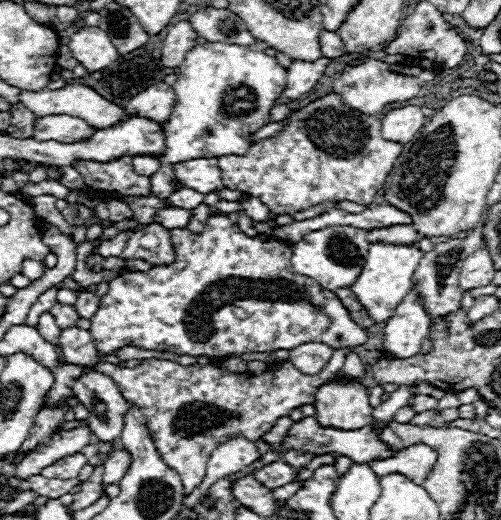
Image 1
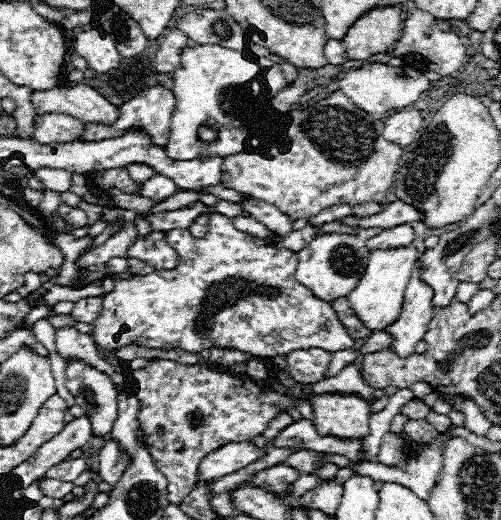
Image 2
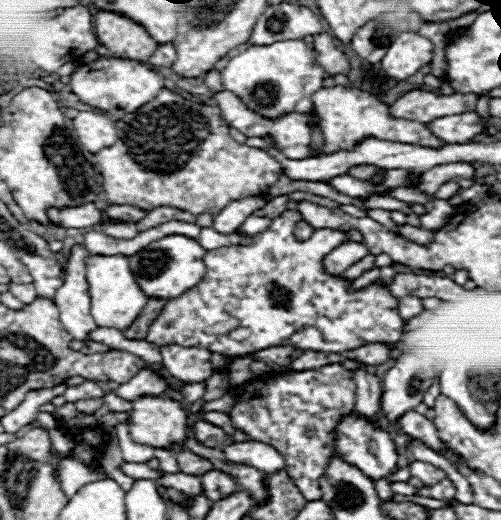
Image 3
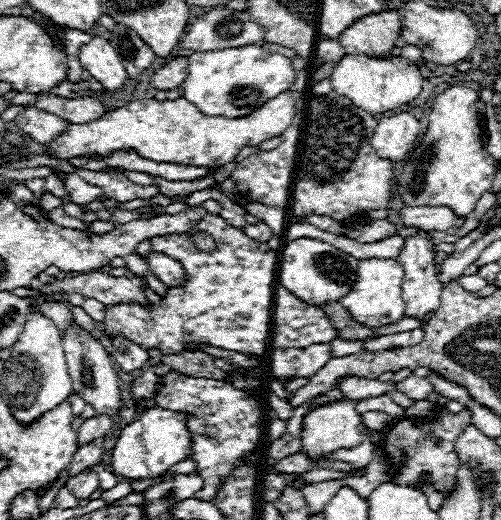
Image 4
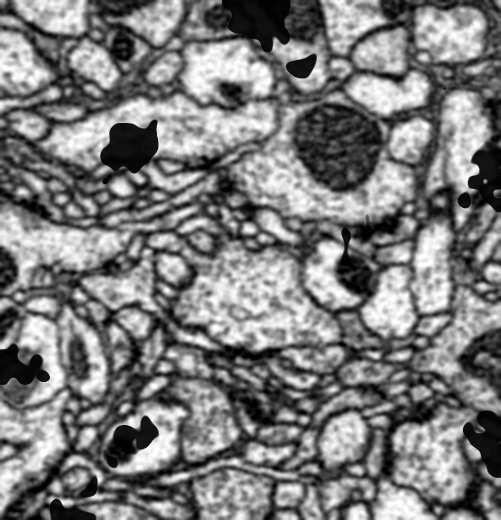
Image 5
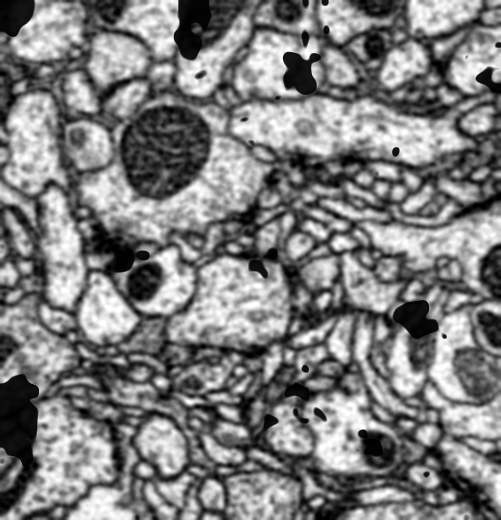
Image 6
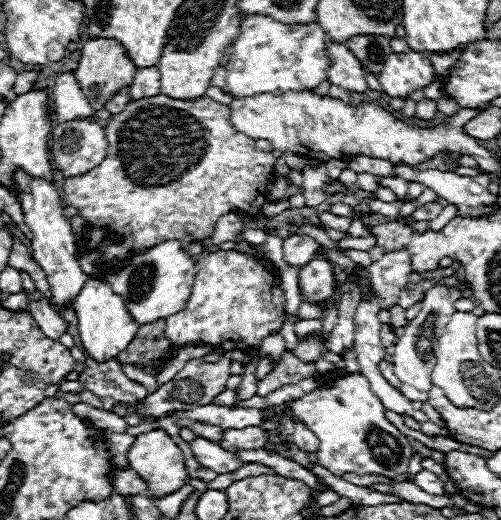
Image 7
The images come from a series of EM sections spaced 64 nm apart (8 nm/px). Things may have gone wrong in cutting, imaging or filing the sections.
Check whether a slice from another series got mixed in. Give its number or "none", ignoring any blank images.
none

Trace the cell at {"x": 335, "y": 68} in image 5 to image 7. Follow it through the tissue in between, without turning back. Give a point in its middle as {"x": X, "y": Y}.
{"x": 145, "y": 85}

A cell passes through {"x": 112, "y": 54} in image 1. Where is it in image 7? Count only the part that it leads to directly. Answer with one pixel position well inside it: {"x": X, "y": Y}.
{"x": 413, "y": 70}

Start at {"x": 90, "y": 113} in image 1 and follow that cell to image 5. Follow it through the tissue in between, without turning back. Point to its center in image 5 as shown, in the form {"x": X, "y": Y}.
{"x": 60, "y": 113}

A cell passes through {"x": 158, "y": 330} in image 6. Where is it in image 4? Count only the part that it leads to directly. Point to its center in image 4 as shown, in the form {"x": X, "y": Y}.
{"x": 348, "y": 328}

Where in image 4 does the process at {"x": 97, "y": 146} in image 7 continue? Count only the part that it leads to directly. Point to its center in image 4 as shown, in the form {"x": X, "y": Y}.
{"x": 395, "y": 135}

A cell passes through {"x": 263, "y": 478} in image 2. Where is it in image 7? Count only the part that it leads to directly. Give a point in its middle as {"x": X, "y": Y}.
{"x": 211, "y": 508}

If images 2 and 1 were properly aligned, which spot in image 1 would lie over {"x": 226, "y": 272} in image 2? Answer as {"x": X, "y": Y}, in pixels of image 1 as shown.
{"x": 222, "y": 272}

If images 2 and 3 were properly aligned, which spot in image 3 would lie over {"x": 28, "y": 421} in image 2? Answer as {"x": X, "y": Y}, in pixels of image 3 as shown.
{"x": 470, "y": 419}

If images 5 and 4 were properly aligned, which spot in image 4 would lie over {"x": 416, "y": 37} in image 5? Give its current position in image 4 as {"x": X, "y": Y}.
{"x": 410, "y": 31}

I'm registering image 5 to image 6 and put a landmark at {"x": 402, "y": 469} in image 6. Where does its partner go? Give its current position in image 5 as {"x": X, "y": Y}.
{"x": 98, "y": 470}

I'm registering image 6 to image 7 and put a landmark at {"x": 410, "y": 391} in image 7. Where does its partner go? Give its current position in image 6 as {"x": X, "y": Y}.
{"x": 404, "y": 384}

